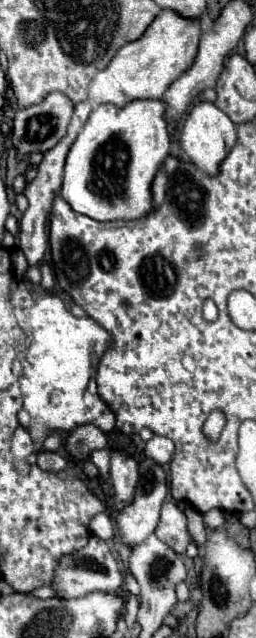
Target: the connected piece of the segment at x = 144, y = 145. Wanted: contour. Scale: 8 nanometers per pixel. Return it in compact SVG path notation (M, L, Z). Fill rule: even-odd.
M134 100L124 108L100 104L92 110L68 152L60 188L60 196L74 212L98 222L110 222L138 220L152 210L150 186L170 154L164 110L166 104L162 100Z

